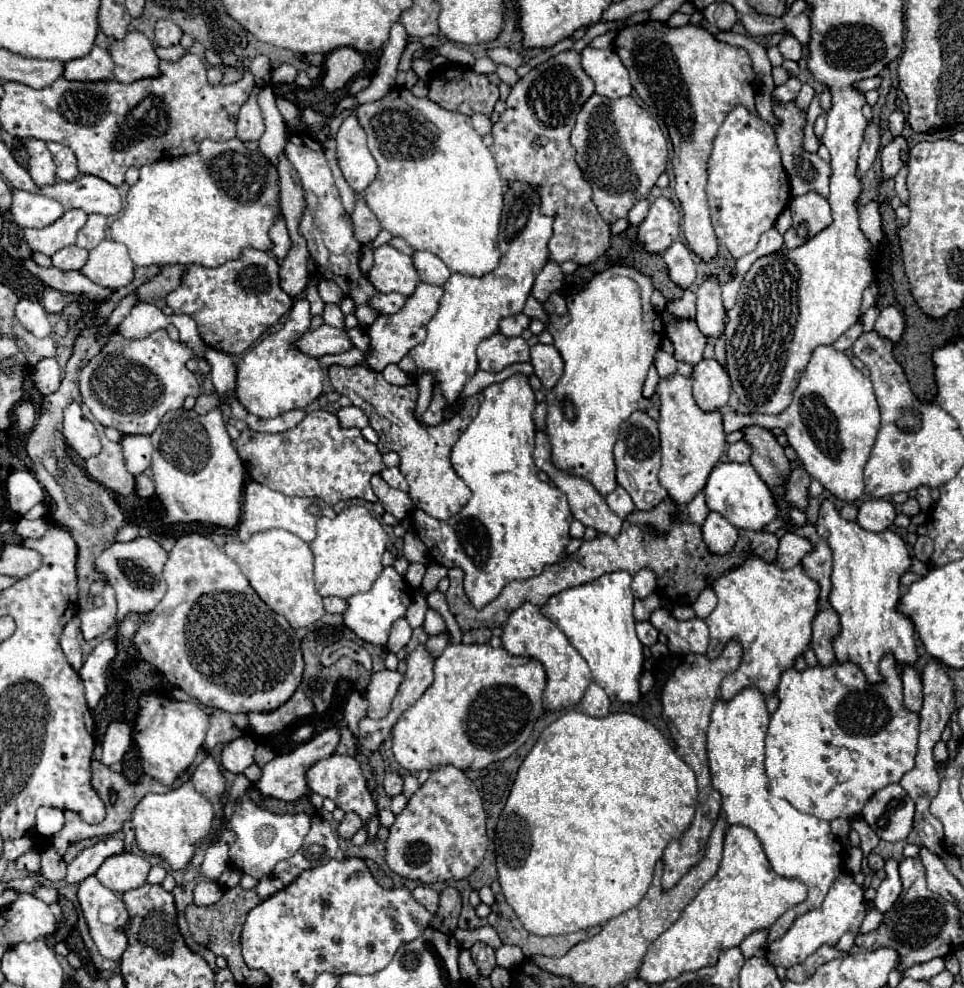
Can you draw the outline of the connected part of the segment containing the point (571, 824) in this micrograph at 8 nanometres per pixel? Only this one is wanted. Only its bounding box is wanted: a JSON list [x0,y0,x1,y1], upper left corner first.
[495,707,697,937]

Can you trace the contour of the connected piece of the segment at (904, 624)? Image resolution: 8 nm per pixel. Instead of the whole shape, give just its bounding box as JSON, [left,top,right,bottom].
[817,501,919,685]

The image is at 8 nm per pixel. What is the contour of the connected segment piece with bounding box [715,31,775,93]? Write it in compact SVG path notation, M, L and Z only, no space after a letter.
M719 31L715 35L717 41L721 43L729 43L733 47L741 47L745 49L749 55L751 55L751 61L753 61L753 69L757 73L757 79L759 79L759 85L761 85L761 91L763 93L771 93L775 89L773 85L773 77L771 77L771 63L767 59L767 51L763 45L755 43L749 35L739 35L739 33L733 33L733 31Z

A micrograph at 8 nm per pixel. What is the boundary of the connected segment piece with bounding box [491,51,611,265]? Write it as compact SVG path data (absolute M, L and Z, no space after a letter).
M561 51L553 57L549 57L545 63L533 67L523 79L519 79L517 85L511 87L507 109L501 113L499 121L493 123L493 157L497 161L497 169L501 177L509 183L523 181L537 189L541 199L541 213L555 219L553 225L553 237L549 239L549 261L563 263L563 261L575 261L577 265L589 265L597 261L605 251L609 249L609 225L601 219L597 213L597 207L591 201L591 187L583 179L581 169L575 165L575 149L571 149L569 135L575 127L575 117L583 103L593 95L593 81L581 67L581 55L577 51Z

